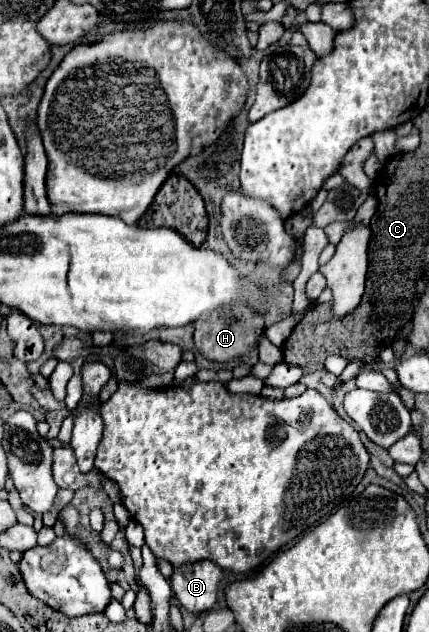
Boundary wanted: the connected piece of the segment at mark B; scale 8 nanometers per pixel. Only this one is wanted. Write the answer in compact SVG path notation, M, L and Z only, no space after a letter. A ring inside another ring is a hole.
M200 560L182 568L174 568L170 576L170 586L174 598L190 612L212 610L218 600L218 584L222 580L222 570L208 560Z

